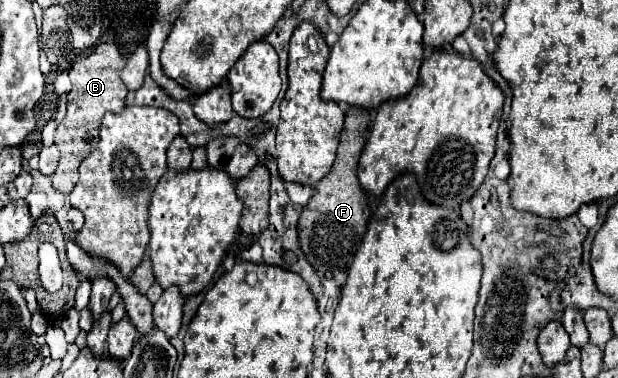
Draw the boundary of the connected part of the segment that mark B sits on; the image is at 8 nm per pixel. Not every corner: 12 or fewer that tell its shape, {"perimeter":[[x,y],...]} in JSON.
{"perimeter":[[101,42],[69,70],[53,186],[71,192],[105,112],[125,108],[125,58]]}

